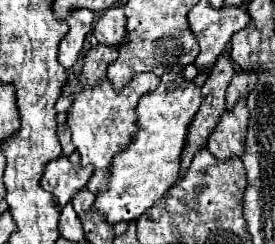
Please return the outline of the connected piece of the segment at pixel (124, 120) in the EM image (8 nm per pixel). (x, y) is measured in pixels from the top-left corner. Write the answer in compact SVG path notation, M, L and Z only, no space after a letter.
M141 73L136 75L135 79L123 89L123 91L115 91L111 87L109 81L101 81L97 87L85 87L83 91L75 93L73 95L73 107L69 109L69 119L67 119L67 125L73 133L73 145L77 147L77 151L81 153L81 165L87 165L87 163L93 163L95 167L95 173L93 177L89 179L87 183L87 189L95 195L95 193L101 193L105 191L105 185L109 183L109 165L113 163L113 157L125 149L125 145L129 145L129 141L133 141L133 137L137 135L137 115L135 115L135 109L137 109L137 101L145 95L145 93L151 93L155 87L159 85L159 77L153 75L153 73Z

